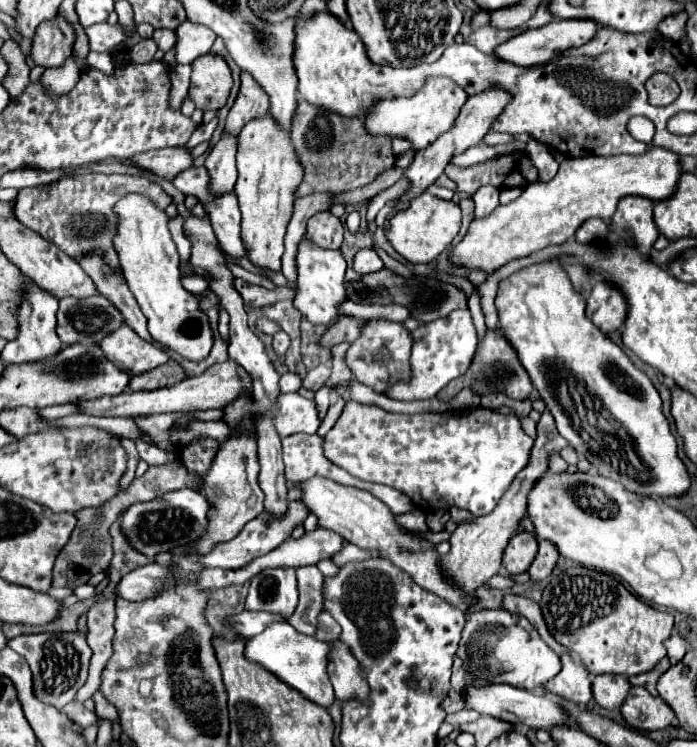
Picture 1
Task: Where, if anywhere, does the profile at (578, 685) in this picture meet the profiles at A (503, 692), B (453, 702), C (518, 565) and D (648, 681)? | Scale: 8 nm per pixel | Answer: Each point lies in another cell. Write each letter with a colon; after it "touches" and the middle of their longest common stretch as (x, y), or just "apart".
A: touches (549, 693)
B: apart
C: apart
D: apart

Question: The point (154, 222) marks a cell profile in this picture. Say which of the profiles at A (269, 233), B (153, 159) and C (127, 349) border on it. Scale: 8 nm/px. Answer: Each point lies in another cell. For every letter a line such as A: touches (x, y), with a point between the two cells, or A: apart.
A: apart
B: apart
C: touches (159, 343)

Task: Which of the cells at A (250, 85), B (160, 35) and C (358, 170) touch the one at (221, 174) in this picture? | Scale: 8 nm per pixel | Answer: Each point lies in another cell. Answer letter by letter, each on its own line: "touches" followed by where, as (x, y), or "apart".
A: touches (231, 133)
B: apart
C: apart

